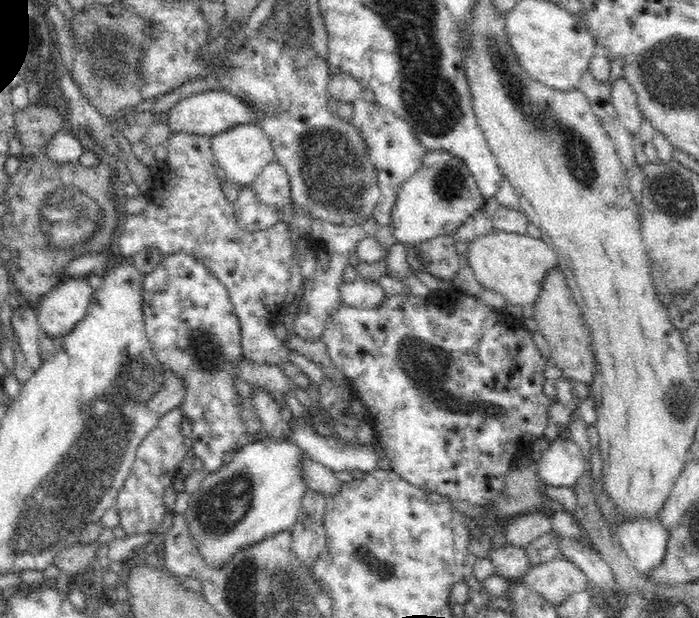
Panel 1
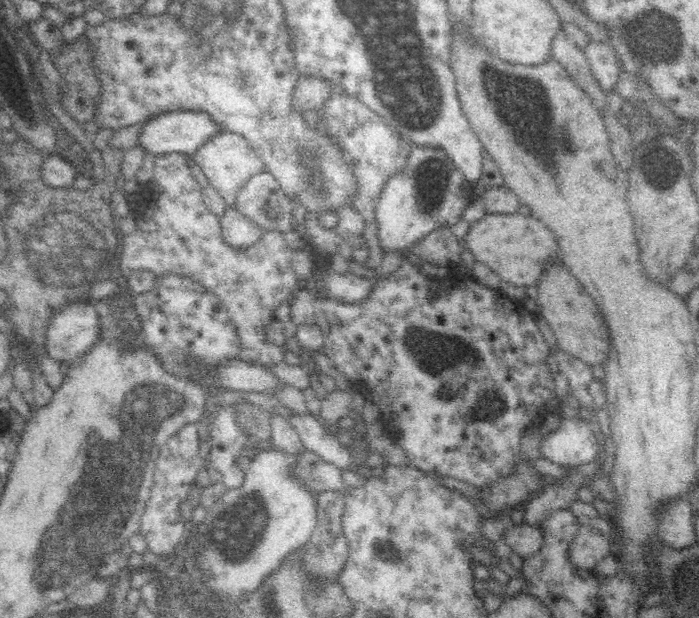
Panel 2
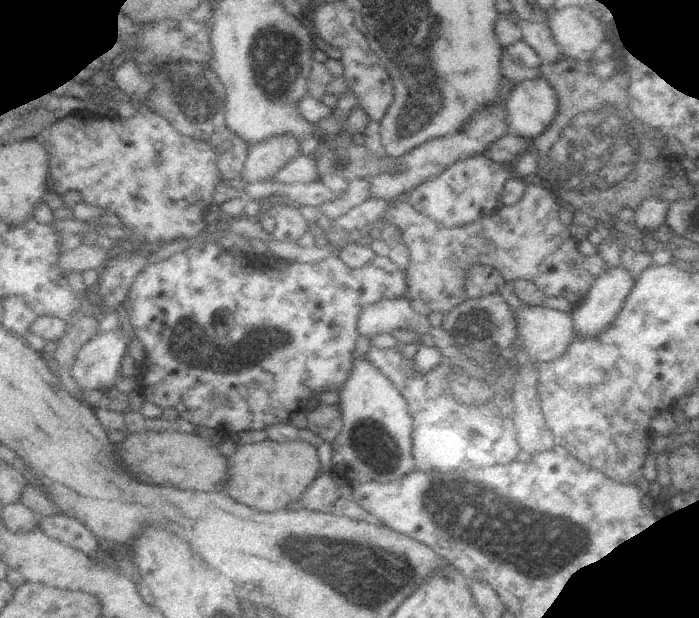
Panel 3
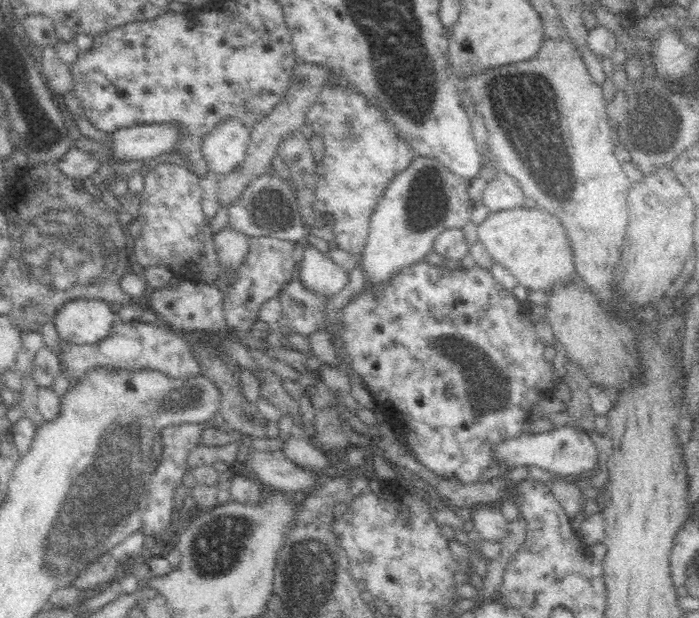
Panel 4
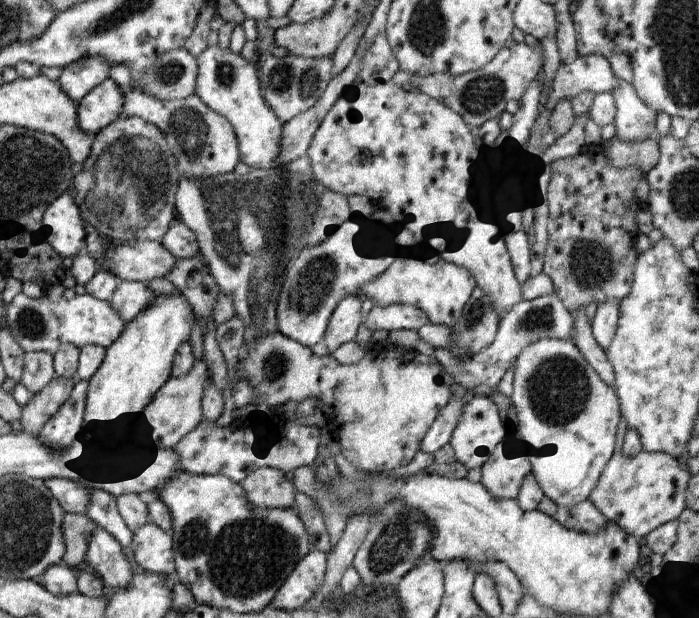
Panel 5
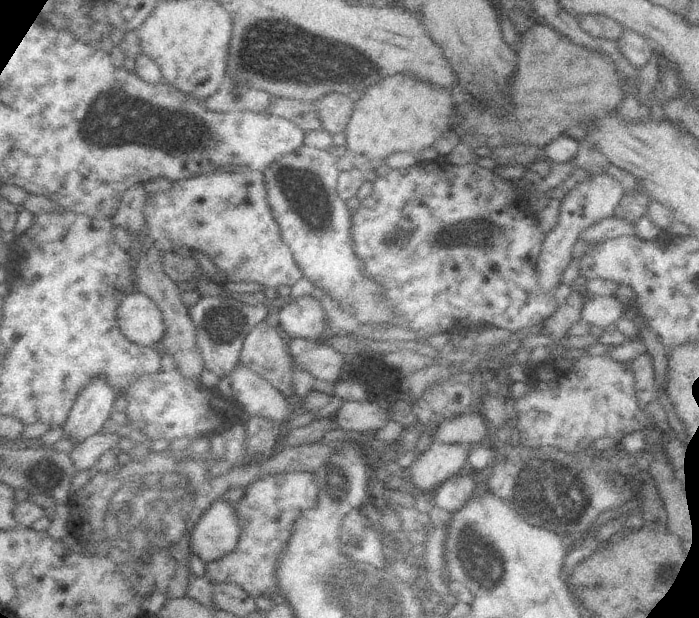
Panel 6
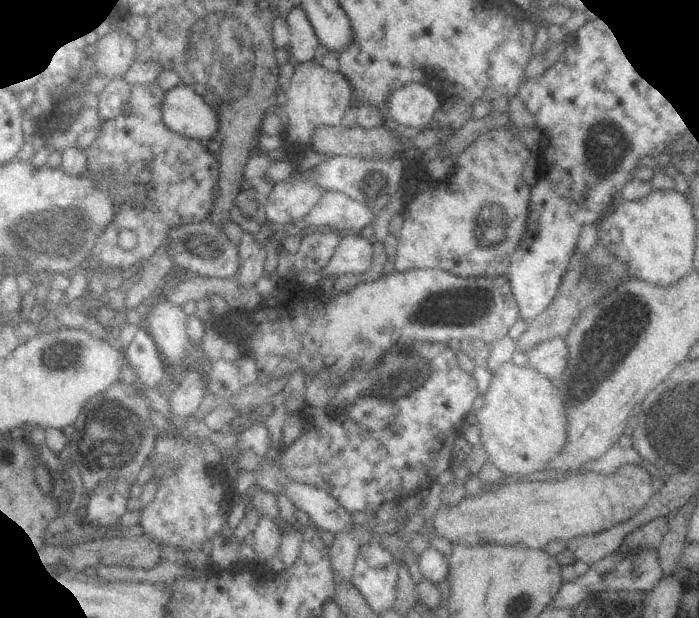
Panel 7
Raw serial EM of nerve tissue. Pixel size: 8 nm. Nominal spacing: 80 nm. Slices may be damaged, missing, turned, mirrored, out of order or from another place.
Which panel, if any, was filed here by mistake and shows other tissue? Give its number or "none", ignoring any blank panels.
5

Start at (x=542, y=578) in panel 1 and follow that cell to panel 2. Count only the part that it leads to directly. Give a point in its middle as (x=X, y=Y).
(x=590, y=548)

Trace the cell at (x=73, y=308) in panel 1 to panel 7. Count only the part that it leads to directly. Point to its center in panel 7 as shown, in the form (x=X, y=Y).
(x=186, y=112)

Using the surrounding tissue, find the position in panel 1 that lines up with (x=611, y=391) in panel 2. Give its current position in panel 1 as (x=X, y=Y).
(x=601, y=418)

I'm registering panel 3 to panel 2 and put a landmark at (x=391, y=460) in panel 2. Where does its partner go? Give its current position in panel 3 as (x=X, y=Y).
(x=214, y=230)

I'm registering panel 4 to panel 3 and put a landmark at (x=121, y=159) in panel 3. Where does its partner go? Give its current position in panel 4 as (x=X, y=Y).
(x=408, y=576)

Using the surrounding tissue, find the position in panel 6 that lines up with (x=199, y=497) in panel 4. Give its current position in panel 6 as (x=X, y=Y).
(x=427, y=537)

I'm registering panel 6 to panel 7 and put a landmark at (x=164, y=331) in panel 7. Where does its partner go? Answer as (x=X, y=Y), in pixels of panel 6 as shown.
(x=429, y=478)

